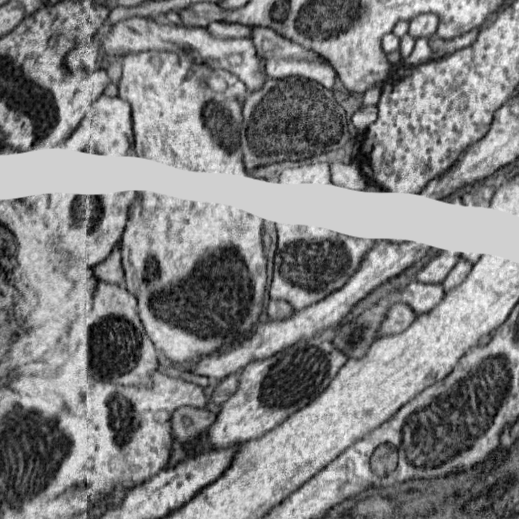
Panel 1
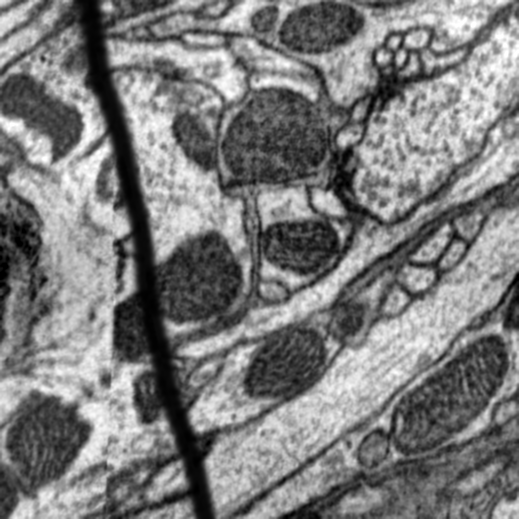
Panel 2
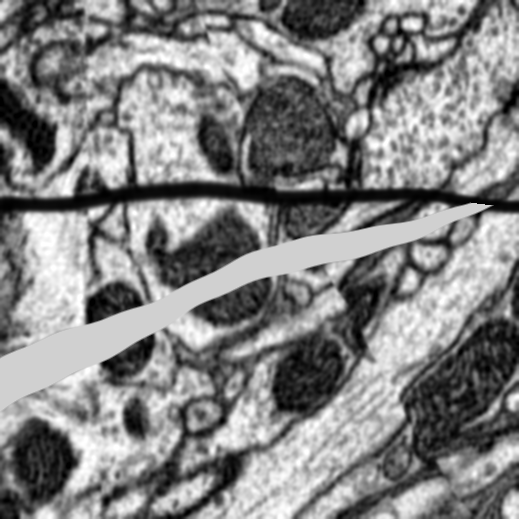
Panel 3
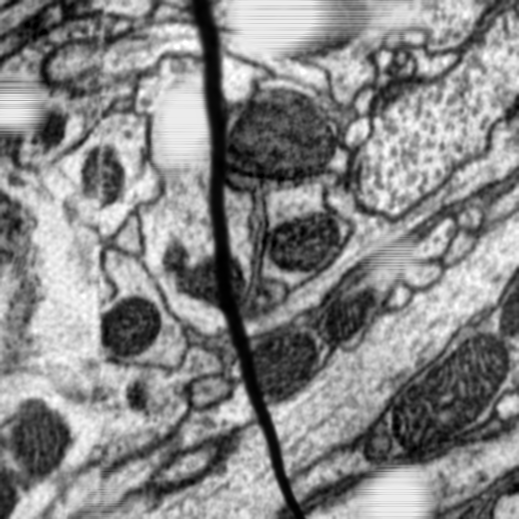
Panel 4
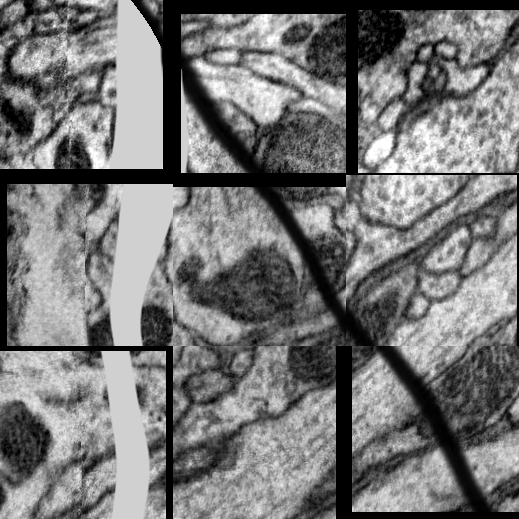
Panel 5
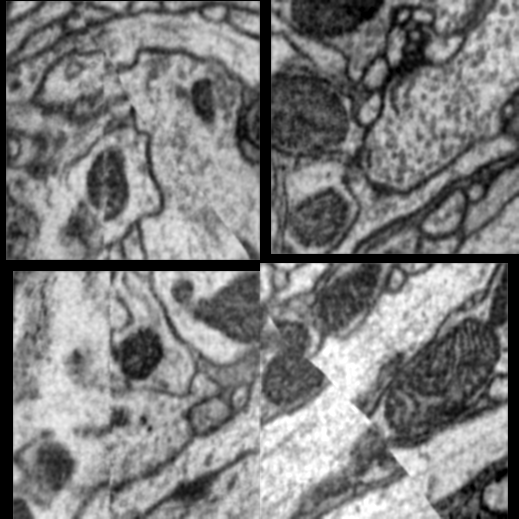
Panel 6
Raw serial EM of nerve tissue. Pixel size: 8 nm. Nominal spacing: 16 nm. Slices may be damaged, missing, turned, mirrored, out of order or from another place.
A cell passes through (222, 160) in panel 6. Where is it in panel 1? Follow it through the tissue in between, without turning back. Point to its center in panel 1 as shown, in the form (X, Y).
(193, 255)

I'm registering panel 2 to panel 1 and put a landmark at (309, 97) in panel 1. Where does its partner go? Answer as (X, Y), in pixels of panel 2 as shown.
(291, 113)

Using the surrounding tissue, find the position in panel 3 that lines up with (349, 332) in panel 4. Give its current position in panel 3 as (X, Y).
(364, 320)

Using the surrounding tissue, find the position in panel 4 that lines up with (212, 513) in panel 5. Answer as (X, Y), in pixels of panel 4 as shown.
(204, 516)

